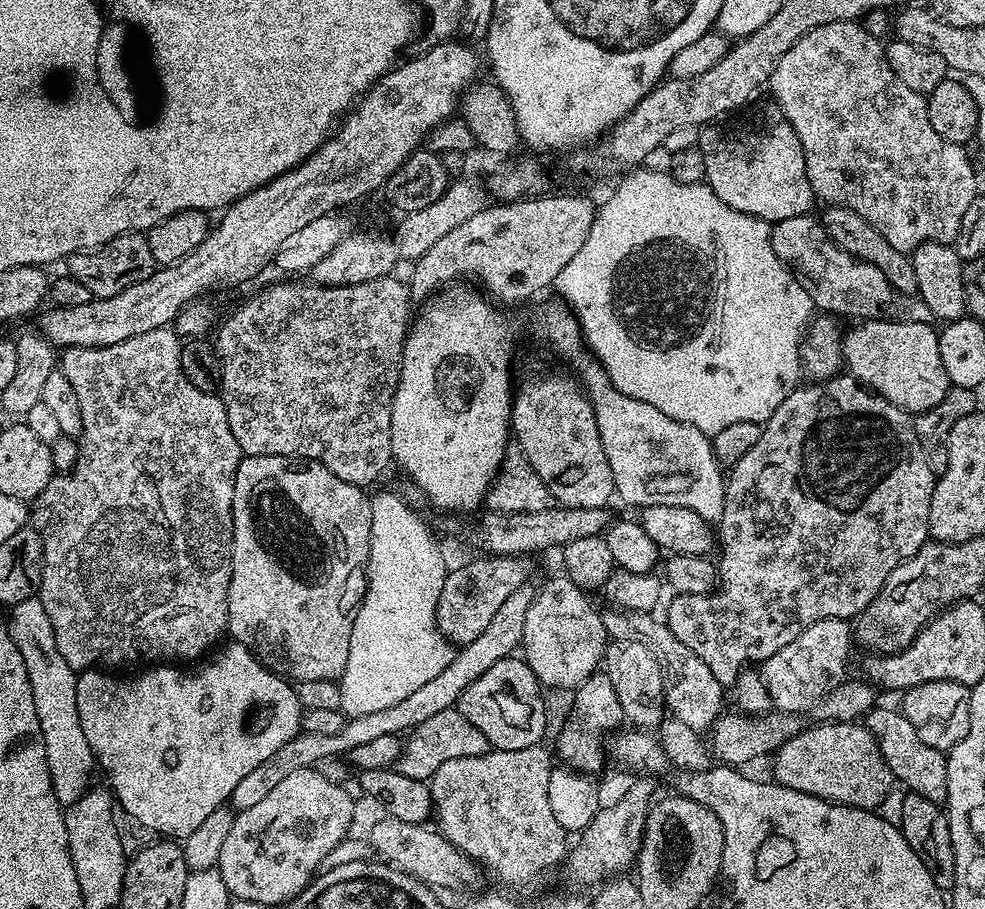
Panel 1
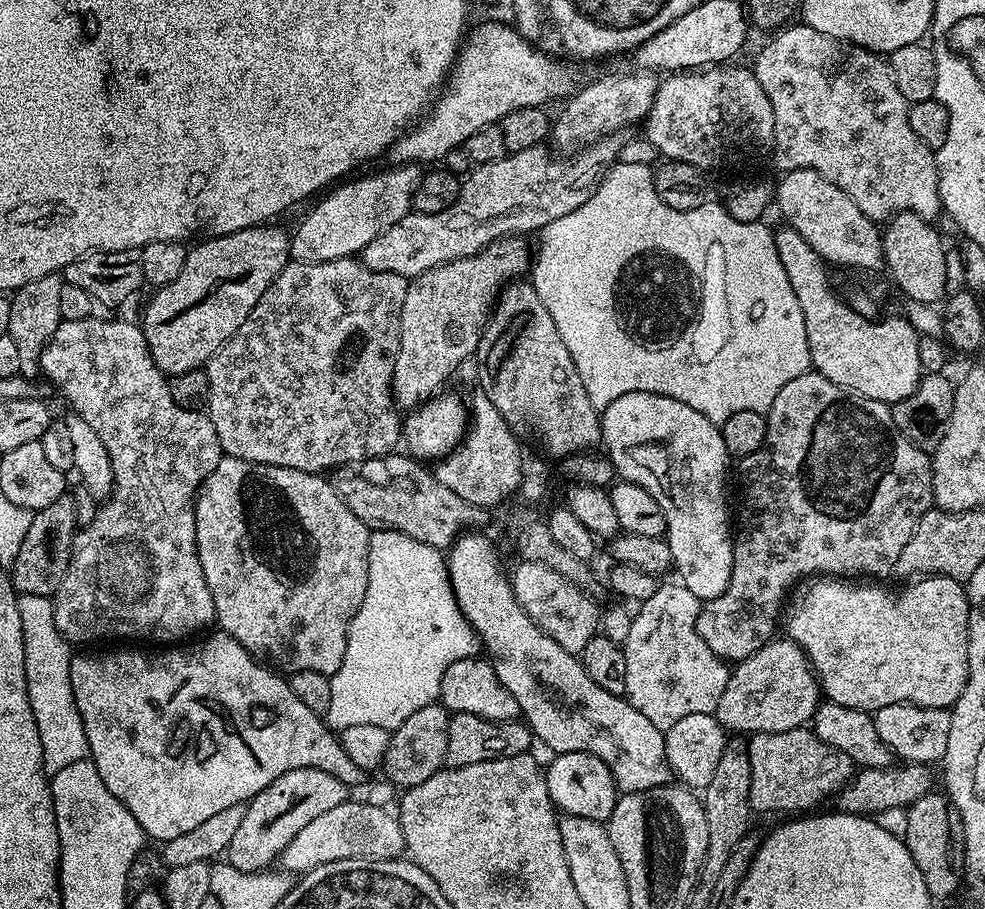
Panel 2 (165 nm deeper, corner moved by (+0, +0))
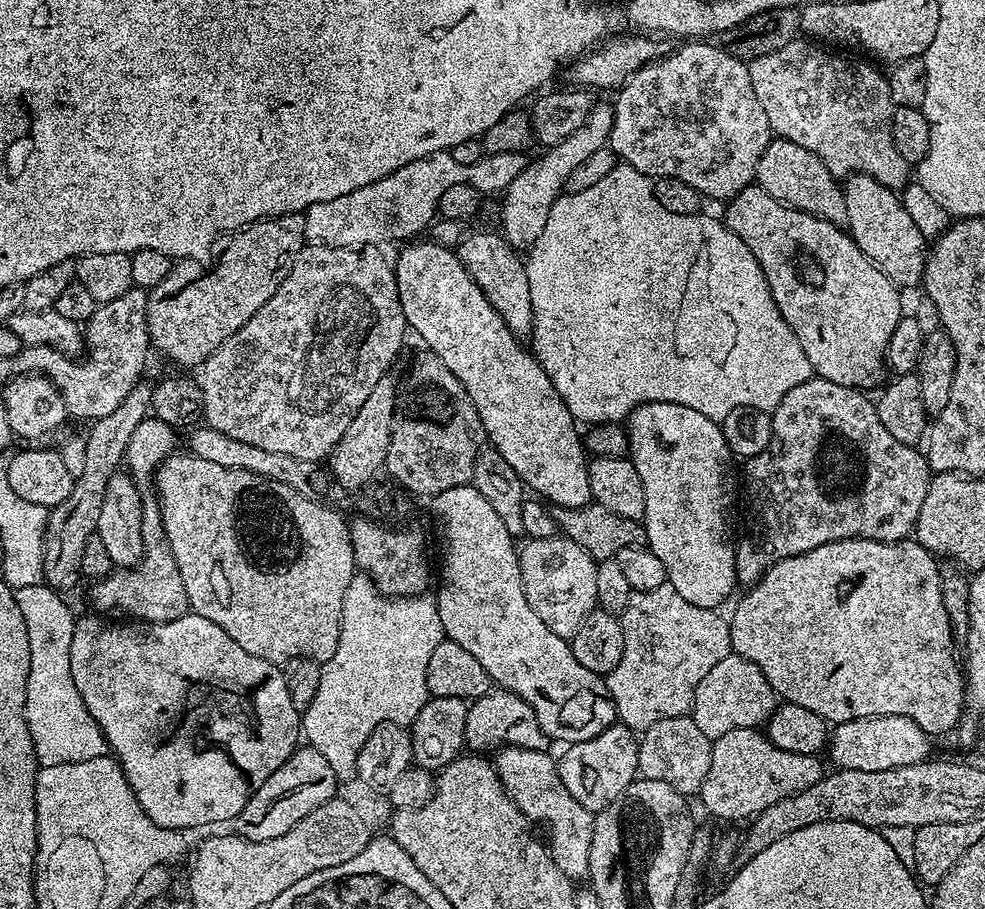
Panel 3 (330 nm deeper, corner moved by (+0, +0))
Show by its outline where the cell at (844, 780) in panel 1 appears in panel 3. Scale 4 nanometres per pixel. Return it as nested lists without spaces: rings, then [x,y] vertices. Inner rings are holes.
[[[754,728],[730,730],[730,734],[722,734],[712,741],[710,771],[706,774],[706,782],[702,782],[698,800],[704,803],[710,815],[720,820],[747,821],[766,810],[766,806],[782,802],[782,798],[798,794],[798,790],[806,790],[806,786],[814,786],[826,772],[818,761],[816,756],[794,754],[774,746],[763,731]]]

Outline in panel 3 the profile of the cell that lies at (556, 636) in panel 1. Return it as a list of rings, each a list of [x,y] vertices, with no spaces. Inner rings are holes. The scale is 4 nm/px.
[[[557,534],[541,540],[528,540],[525,548],[519,549],[520,569],[522,570],[522,590],[530,610],[554,630],[562,639],[571,641],[582,626],[582,618],[597,607],[597,563],[592,555],[578,542]]]

